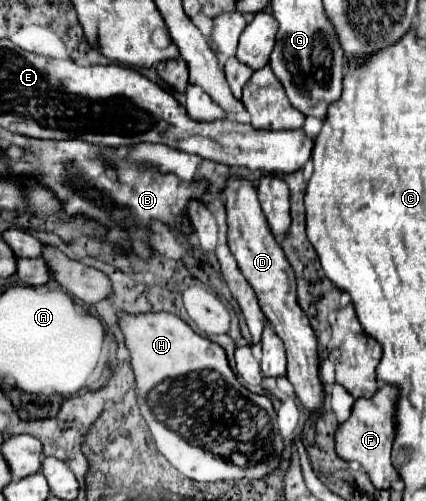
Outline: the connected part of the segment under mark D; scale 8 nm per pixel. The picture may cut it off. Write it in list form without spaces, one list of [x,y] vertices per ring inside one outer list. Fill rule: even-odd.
[[[239,177],[229,179],[227,189],[227,223],[229,223],[229,249],[233,257],[239,263],[241,273],[257,293],[259,305],[267,319],[271,321],[271,327],[279,335],[279,339],[285,343],[287,349],[287,379],[295,389],[297,399],[309,413],[317,413],[323,409],[325,401],[325,389],[319,379],[319,355],[317,355],[317,337],[311,329],[309,319],[301,311],[297,303],[297,283],[293,269],[289,267],[289,261],[285,259],[285,253],[281,251],[281,245],[273,235],[269,233],[269,223],[265,223],[265,215],[261,215],[261,207],[257,203],[257,191],[255,187]]]

